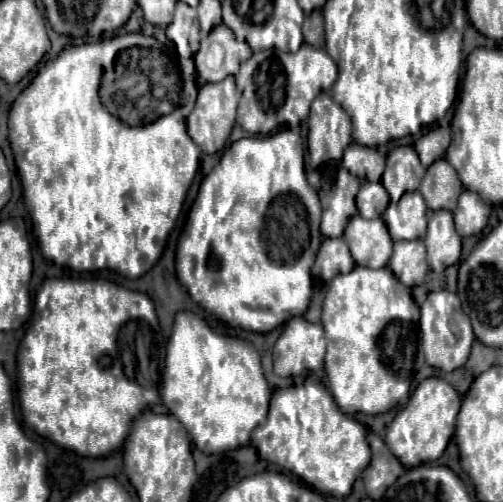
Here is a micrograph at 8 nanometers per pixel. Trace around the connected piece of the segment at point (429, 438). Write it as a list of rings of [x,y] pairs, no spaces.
[[[442,378],[422,380],[416,386],[416,390],[412,392],[404,410],[400,410],[386,428],[384,440],[390,448],[390,452],[406,468],[438,460],[456,430],[456,416],[458,416],[460,404],[462,404],[460,394],[446,380],[442,380]]]

